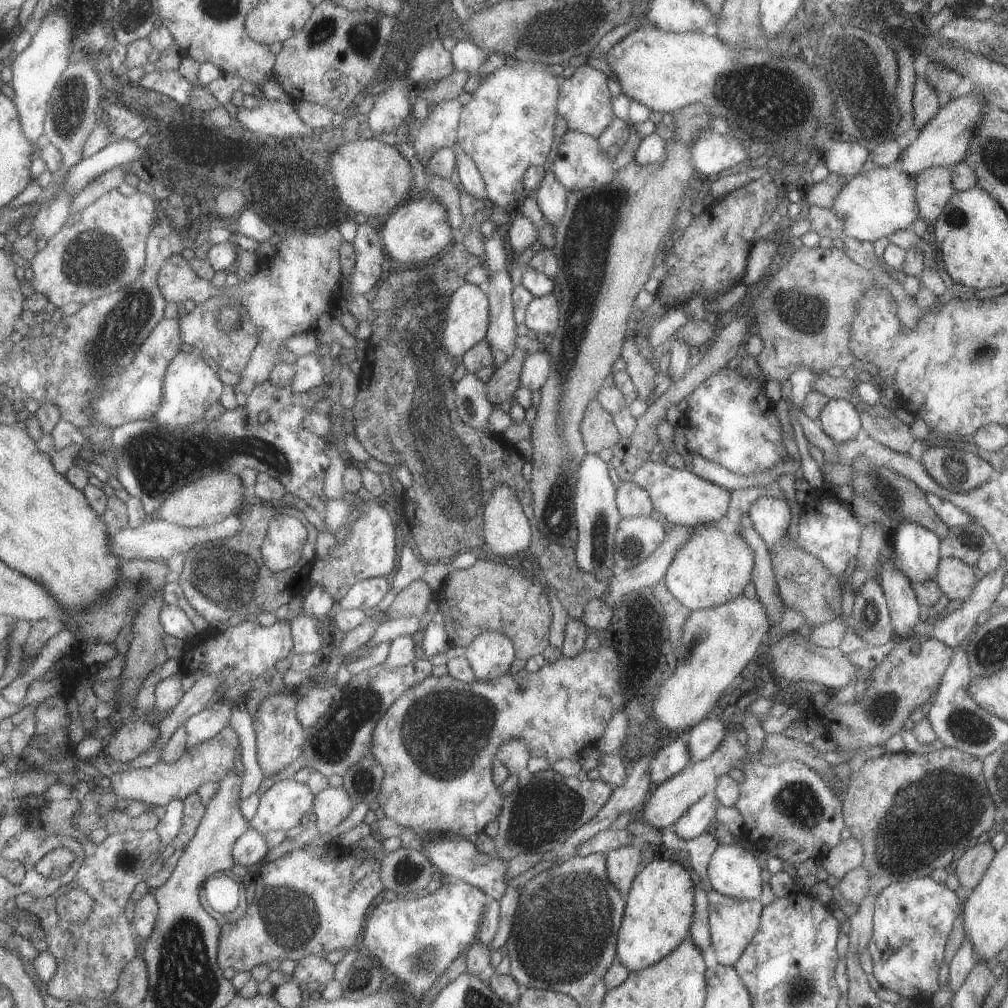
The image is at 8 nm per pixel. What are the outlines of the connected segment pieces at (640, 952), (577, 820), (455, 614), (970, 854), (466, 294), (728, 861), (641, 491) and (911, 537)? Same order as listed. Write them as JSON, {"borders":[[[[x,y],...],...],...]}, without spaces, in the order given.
{"borders":[[[[653,860],[639,872],[627,896],[623,928],[619,930],[617,964],[631,972],[651,968],[671,956],[691,934],[695,922],[695,884],[689,872],[671,860]]],[[[543,770],[539,774],[525,774],[517,788],[507,798],[499,820],[499,832],[493,838],[495,850],[507,862],[525,852],[547,854],[553,848],[563,848],[567,840],[593,820],[611,800],[615,788],[605,780],[567,778],[557,772]]],[[[481,554],[473,568],[451,570],[435,600],[437,608],[443,610],[445,616],[447,636],[451,636],[457,646],[469,648],[479,634],[501,632],[515,642],[517,654],[525,662],[551,646],[549,628],[553,610],[547,588],[539,582],[533,582],[531,574],[523,574],[519,568],[511,568],[501,560]]],[[[975,842],[963,850],[961,858],[955,860],[949,870],[955,872],[959,886],[965,892],[971,892],[979,884],[979,880],[983,878],[993,856],[995,856],[995,848],[991,846],[991,842],[985,842],[985,844]]],[[[465,284],[451,296],[451,300],[445,308],[441,346],[455,360],[461,362],[463,356],[467,352],[471,352],[471,348],[475,348],[475,344],[479,344],[481,340],[485,340],[489,336],[489,330],[491,330],[491,298],[489,298],[489,294],[485,294],[481,288],[477,288],[473,284]]],[[[717,846],[715,854],[709,860],[709,882],[711,888],[723,896],[745,900],[757,898],[761,892],[759,864],[743,846]]],[[[623,482],[617,488],[617,504],[623,518],[651,518],[655,516],[655,504],[647,488],[635,482]]],[[[899,520],[891,526],[893,532],[893,558],[891,564],[901,570],[909,582],[933,580],[941,554],[941,540],[931,530],[911,520]]]]}

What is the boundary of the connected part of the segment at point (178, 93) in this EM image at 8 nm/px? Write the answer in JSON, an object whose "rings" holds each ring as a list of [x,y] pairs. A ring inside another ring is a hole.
{"rings":[[[151,70],[141,82],[139,86],[143,88],[151,88],[155,92],[161,92],[173,100],[177,100],[183,106],[189,106],[191,102],[191,94],[193,94],[193,84],[179,72],[163,72],[163,70]]]}

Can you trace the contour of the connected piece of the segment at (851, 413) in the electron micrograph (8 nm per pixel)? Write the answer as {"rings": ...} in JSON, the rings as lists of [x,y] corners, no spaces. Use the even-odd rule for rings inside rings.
{"rings":[[[833,398],[825,404],[821,416],[817,418],[823,432],[835,442],[847,442],[857,436],[857,432],[863,426],[863,420],[859,418],[859,410],[853,402]]]}

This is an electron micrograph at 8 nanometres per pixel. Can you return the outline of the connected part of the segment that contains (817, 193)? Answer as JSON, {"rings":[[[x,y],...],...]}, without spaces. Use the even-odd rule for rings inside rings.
{"rings":[[[827,174],[823,180],[819,182],[809,182],[805,180],[801,186],[801,194],[803,194],[803,202],[807,206],[817,206],[817,208],[827,208],[833,198],[837,196],[837,192],[847,184],[847,178],[839,176],[839,174]]]}

